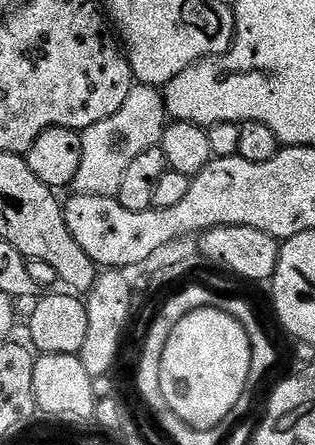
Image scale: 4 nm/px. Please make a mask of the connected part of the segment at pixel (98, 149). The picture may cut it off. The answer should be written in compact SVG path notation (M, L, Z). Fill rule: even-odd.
M134 83L127 94L127 102L123 102L111 118L103 118L103 122L95 122L95 126L81 132L83 158L79 162L79 174L75 174L73 179L72 191L115 198L123 183L123 174L127 174L131 162L135 162L143 150L158 147L166 127L167 113L162 89L152 84Z

